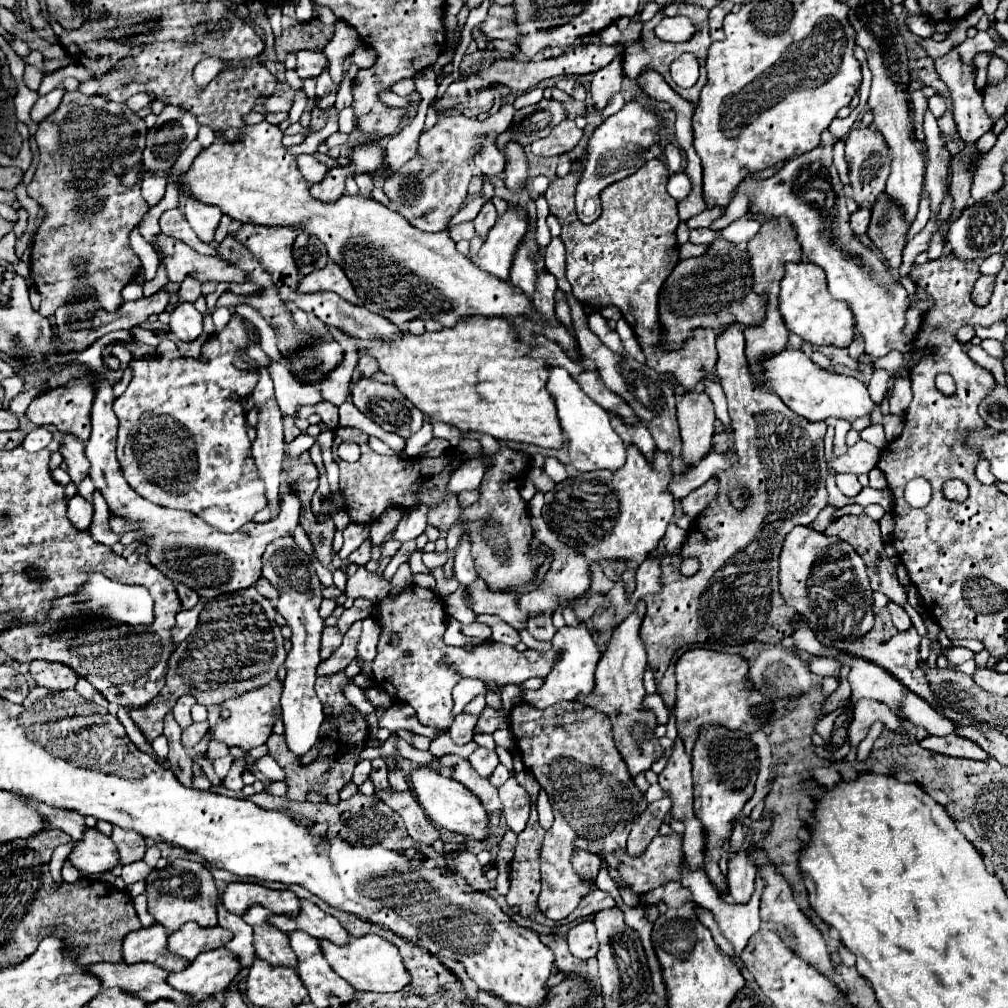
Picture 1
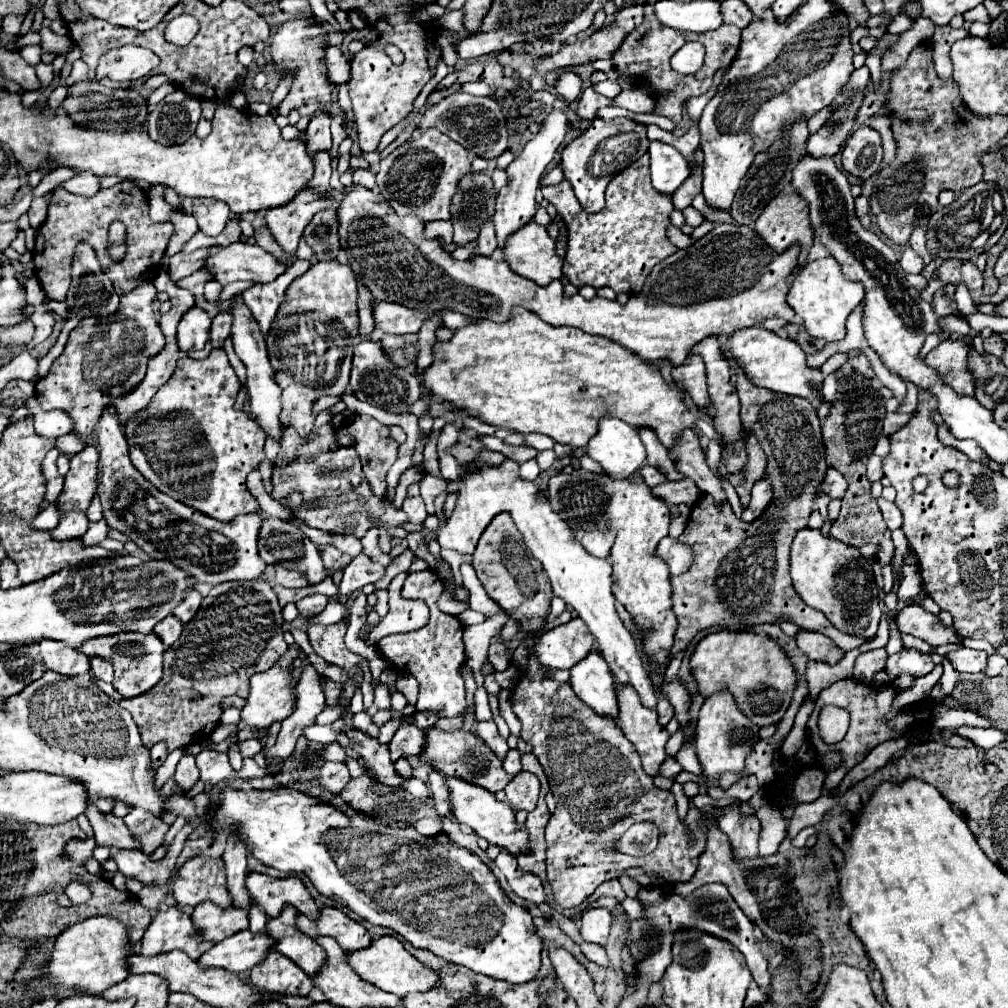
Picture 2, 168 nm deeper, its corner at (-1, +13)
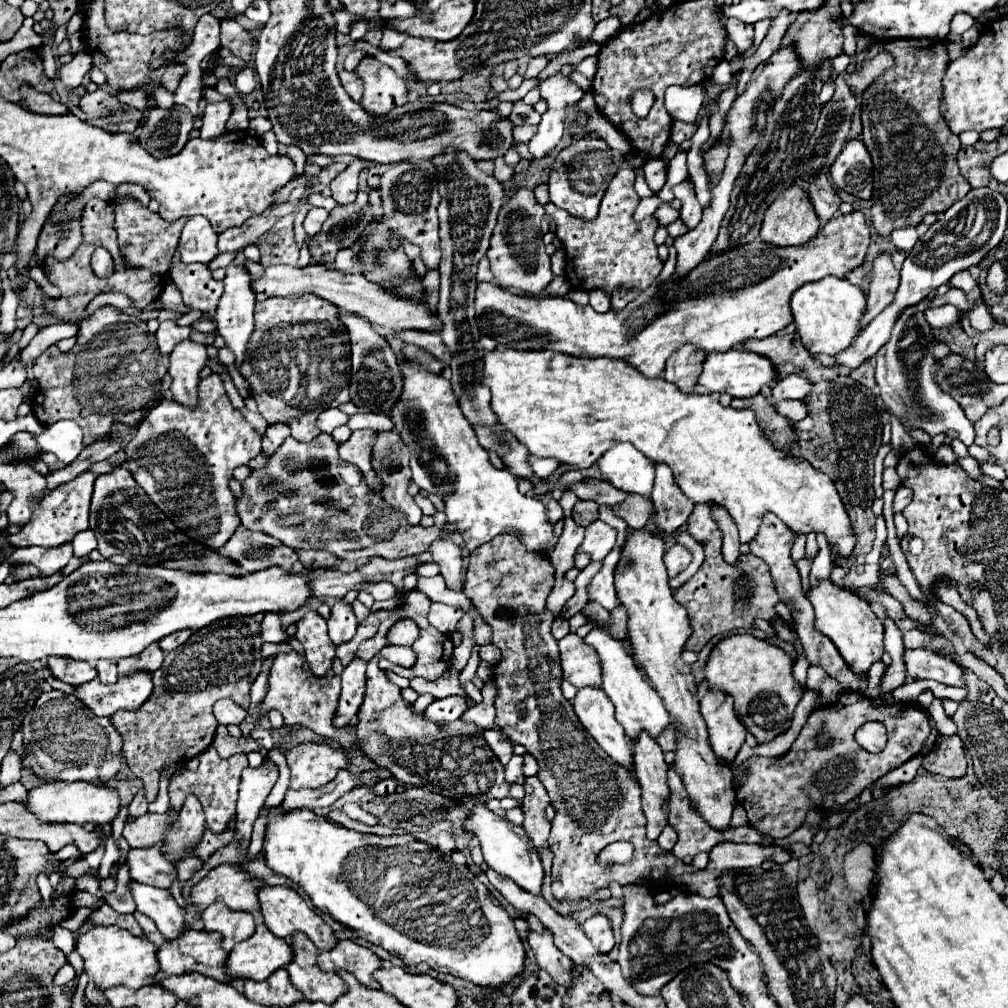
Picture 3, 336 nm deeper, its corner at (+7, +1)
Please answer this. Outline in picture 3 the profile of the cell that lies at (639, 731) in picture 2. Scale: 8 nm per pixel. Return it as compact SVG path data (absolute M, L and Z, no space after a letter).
M646 732L640 734L640 738L634 742L634 774L636 774L636 780L642 788L642 808L644 808L644 814L648 818L648 838L650 840L656 840L664 826L668 824L668 810L664 810L664 802L670 798L670 788L668 788L668 782L666 782L666 774L668 774L670 766L666 764L664 760L664 752L660 750L660 746L656 744L654 738L650 738Z

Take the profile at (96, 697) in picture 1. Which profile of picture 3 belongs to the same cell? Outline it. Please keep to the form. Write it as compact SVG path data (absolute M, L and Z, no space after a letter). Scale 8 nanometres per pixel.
M100 660L98 662L98 678L104 684L114 684L118 680L116 672L116 660Z

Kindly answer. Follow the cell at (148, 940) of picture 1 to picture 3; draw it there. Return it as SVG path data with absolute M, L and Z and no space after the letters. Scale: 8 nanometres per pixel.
M186 930L180 938L172 942L164 942L158 950L158 962L166 974L178 976L180 972L198 972L214 980L232 982L232 976L228 976L224 970L226 956L228 952L222 948L222 936L218 936L218 932L196 932L196 930Z

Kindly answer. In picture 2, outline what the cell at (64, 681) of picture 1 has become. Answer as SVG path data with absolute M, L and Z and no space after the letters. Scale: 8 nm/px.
M42 640L38 642L38 646L40 646L44 666L52 672L58 672L64 676L80 676L90 670L90 664L88 664L90 658L68 644L54 642L54 640Z

